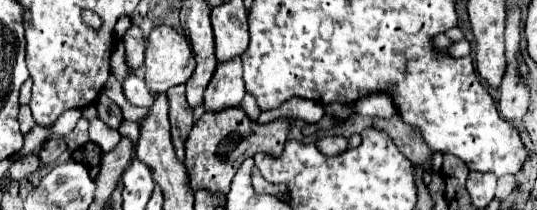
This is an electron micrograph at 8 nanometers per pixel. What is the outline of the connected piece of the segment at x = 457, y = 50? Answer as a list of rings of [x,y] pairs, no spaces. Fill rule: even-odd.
[[[463,38],[460,40],[460,42],[457,42],[456,44],[450,46],[448,51],[449,54],[455,58],[467,56],[471,51],[470,42],[467,39]]]

